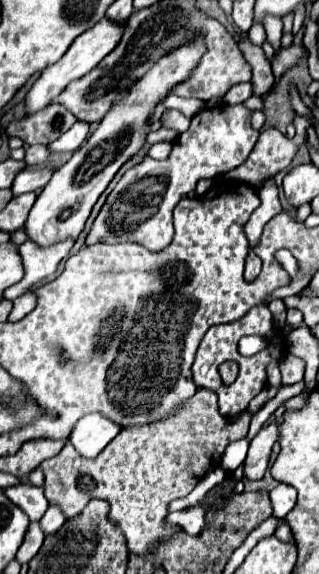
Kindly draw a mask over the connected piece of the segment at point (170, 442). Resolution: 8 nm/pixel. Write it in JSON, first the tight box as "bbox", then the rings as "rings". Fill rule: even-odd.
{"bbox":[42,388,250,556],"rings":[[[198,388],[198,392],[182,402],[178,408],[170,412],[170,416],[156,420],[152,424],[144,426],[132,426],[122,428],[120,434],[92,460],[80,456],[76,448],[68,442],[62,452],[50,460],[42,462],[42,470],[46,476],[44,482],[44,494],[50,504],[62,504],[62,510],[66,512],[66,518],[74,518],[92,498],[102,498],[110,502],[110,520],[118,524],[118,528],[124,532],[128,540],[128,552],[136,556],[146,556],[154,552],[162,542],[172,540],[178,534],[178,526],[166,526],[168,516],[168,504],[176,498],[188,496],[188,492],[204,478],[206,470],[210,472],[220,464],[224,448],[238,438],[244,438],[248,434],[250,424],[250,412],[244,412],[236,422],[228,422],[218,412],[217,396],[214,390]]]}

